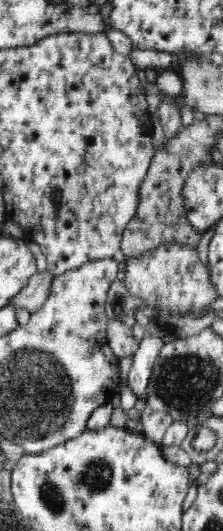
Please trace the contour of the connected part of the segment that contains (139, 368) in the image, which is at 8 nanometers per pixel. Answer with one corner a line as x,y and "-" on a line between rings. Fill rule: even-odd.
143,335
139,339
139,346
133,355
132,364
127,374
127,384
137,397
146,398
146,387
164,345
158,335

